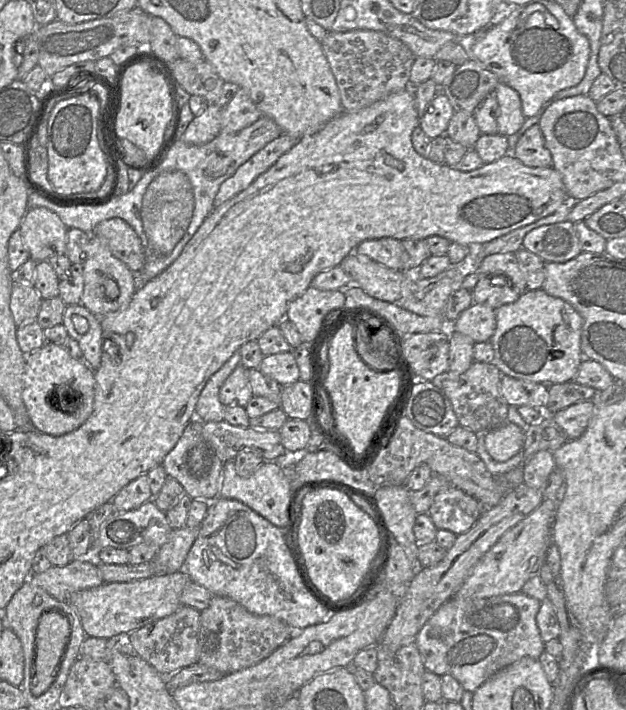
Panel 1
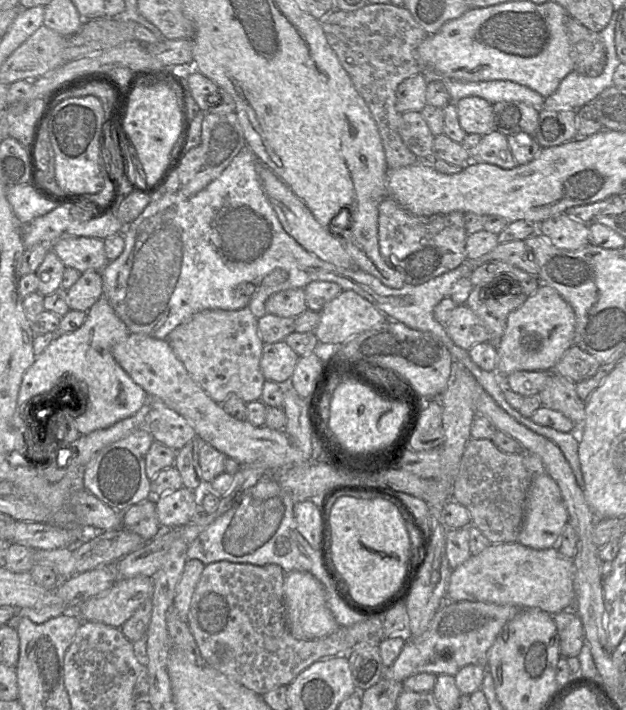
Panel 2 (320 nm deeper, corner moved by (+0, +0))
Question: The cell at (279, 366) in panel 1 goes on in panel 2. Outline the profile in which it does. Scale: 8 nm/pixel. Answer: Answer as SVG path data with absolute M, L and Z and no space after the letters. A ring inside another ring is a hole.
M283 340L263 345L260 369L266 380L288 384L299 355Z

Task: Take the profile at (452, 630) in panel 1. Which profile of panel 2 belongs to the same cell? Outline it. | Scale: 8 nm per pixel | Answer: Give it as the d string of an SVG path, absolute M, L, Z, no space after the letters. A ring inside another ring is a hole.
M444 600L441 607L431 619L426 631L418 637L409 638L394 663L389 667L385 667L383 678L403 682L408 677L418 673L431 673L435 675L447 674L454 676L466 665L472 664L487 667L488 650L503 627L516 616L520 609L526 608L482 601Z

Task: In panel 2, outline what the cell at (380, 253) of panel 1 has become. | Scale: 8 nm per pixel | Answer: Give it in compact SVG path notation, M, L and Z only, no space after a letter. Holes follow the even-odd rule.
M384 198L378 206L379 249L389 266L404 276L405 283L419 285L461 265L467 258L465 254L468 233L465 229L464 215L460 211L430 216L418 216L402 208L393 198Z

